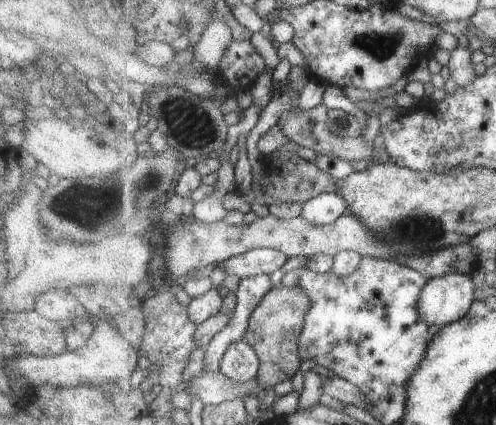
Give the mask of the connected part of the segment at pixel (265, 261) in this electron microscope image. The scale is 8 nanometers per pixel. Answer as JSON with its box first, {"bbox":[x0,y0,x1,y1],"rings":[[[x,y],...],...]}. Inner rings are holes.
{"bbox":[217,248,288,281],"rings":[[[259,248],[233,256],[217,268],[225,268],[227,274],[237,276],[240,281],[258,274],[273,274],[283,264],[287,264],[288,256],[277,249]]]}

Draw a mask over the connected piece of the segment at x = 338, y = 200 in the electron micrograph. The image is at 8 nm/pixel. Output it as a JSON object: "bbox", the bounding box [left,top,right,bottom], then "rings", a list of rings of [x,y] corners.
{"bbox":[301,193,348,226],"rings":[[[325,193],[303,204],[301,216],[313,224],[327,226],[345,215],[348,208],[348,202],[343,196]]]}

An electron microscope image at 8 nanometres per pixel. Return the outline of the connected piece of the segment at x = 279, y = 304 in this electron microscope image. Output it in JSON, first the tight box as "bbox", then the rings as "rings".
{"bbox":[244,285,313,391],"rings":[[[277,285],[265,295],[261,304],[251,313],[244,340],[255,348],[255,352],[258,352],[261,366],[255,380],[262,391],[291,380],[299,372],[303,359],[298,340],[305,328],[305,320],[307,320],[307,312],[311,310],[311,304],[313,304],[311,297],[303,288],[297,285],[286,288]]]}

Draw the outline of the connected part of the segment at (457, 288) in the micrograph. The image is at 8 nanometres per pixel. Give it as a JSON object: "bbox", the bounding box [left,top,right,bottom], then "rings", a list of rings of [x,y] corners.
{"bbox":[417,271,477,327],"rings":[[[453,271],[430,279],[419,298],[417,310],[429,324],[446,327],[469,314],[475,296],[477,286],[471,275]]]}

